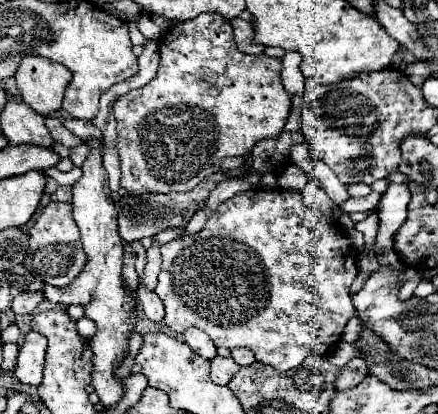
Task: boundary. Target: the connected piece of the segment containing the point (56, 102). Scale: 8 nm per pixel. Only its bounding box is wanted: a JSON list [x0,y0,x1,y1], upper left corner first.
[16,55,72,117]

